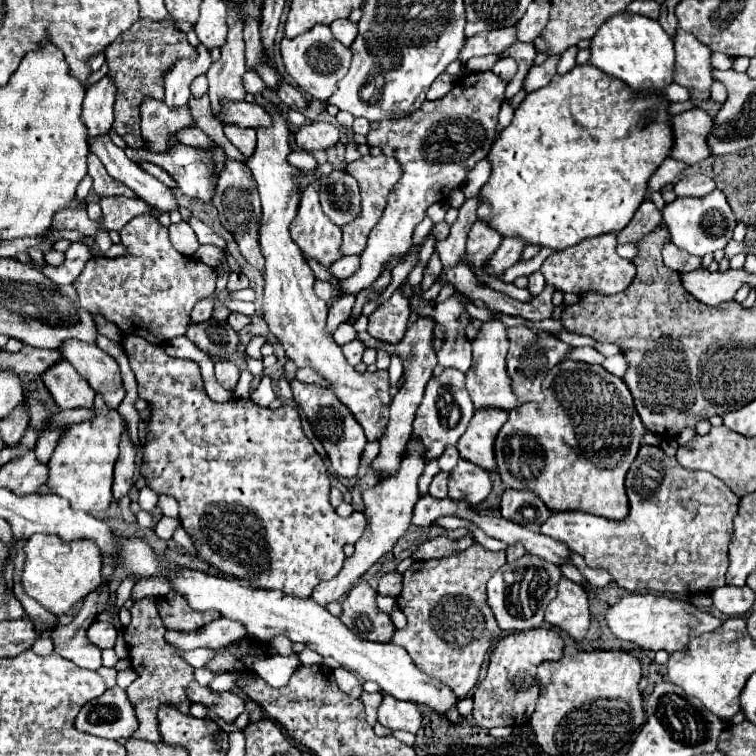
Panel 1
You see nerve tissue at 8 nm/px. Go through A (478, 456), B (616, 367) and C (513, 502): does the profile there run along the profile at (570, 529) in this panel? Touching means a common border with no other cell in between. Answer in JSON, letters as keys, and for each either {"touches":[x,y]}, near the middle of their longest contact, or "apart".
{"A":"apart","B":"apart","C":{"touches":[544,522]}}

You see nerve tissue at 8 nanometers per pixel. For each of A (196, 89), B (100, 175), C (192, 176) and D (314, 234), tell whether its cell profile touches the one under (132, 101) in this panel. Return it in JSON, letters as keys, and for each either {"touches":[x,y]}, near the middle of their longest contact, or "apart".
{"A":"apart","B":"apart","C":{"touches":[136,148]},"D":"apart"}

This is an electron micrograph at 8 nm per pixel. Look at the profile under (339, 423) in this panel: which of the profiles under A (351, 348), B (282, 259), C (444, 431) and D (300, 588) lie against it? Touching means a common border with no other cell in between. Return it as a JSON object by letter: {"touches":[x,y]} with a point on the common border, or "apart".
{"A":"apart","B":{"touches":[350,411]},"C":"apart","D":{"touches":[297,408]}}

